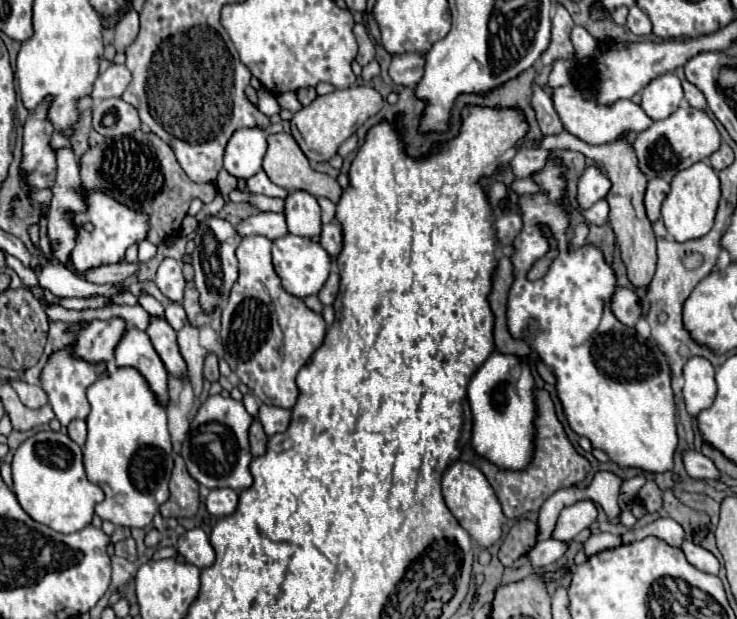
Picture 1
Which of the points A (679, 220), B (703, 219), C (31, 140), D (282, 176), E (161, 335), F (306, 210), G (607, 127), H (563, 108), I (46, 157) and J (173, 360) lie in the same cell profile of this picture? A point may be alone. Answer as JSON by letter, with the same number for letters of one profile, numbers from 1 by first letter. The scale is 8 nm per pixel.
{"A":1,"B":1,"C":2,"D":3,"E":4,"F":5,"G":6,"H":6,"I":2,"J":4}

